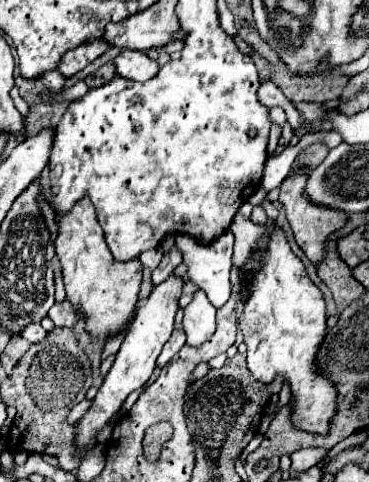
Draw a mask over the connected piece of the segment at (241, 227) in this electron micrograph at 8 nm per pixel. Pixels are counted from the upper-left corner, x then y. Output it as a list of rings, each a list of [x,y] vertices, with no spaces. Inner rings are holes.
[[[238,212],[230,226],[234,235],[233,265],[241,271],[241,263],[249,259],[249,247],[261,237],[261,231],[265,231],[267,225],[255,225],[250,219]]]

